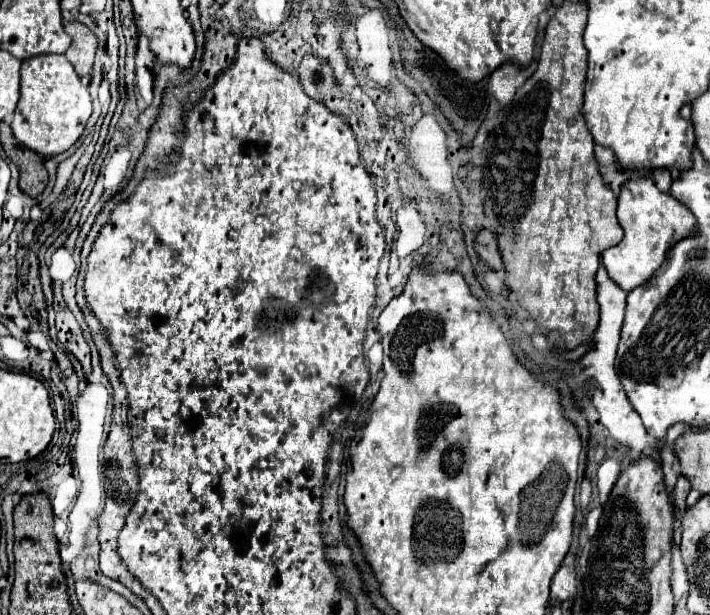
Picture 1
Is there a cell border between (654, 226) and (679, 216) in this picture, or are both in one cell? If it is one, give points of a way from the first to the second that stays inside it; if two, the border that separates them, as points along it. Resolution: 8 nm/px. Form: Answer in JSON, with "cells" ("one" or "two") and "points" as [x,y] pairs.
{"cells":"one","points":[[667,223]]}

